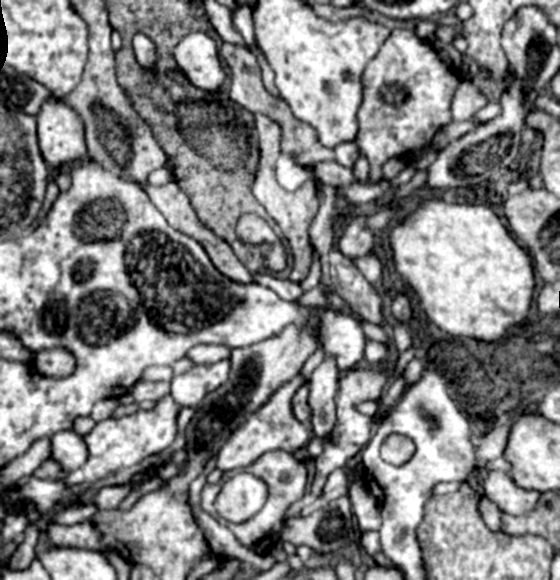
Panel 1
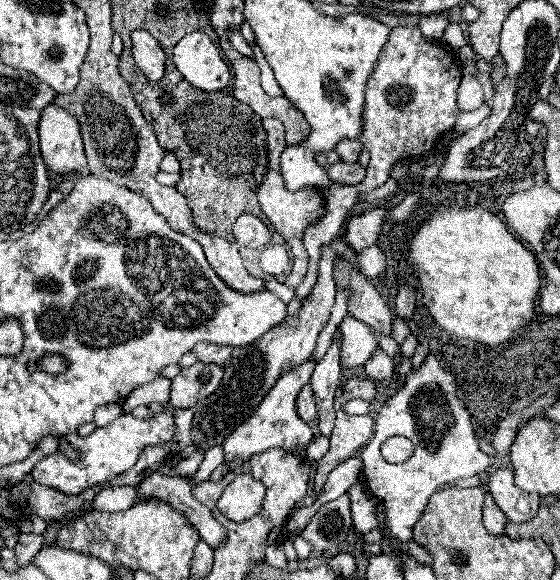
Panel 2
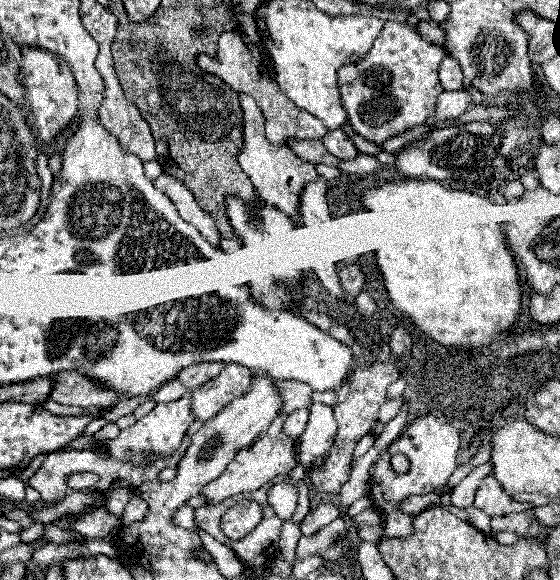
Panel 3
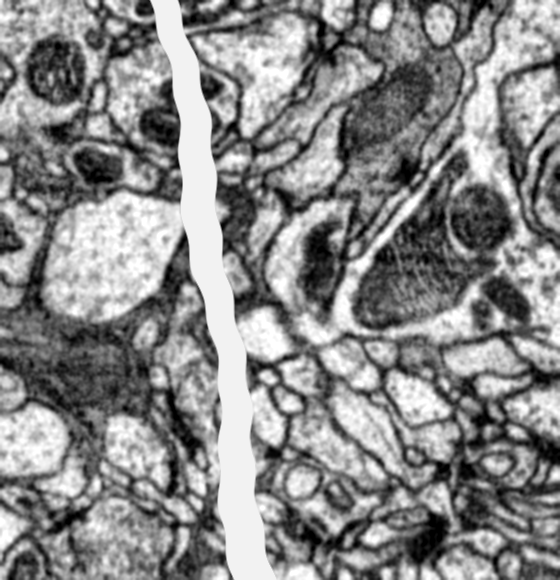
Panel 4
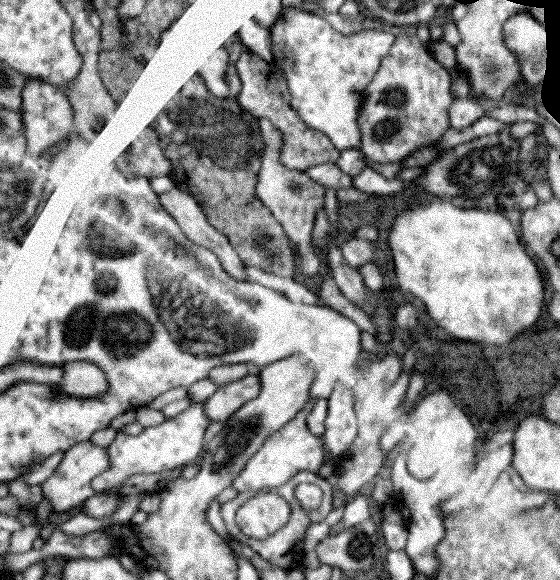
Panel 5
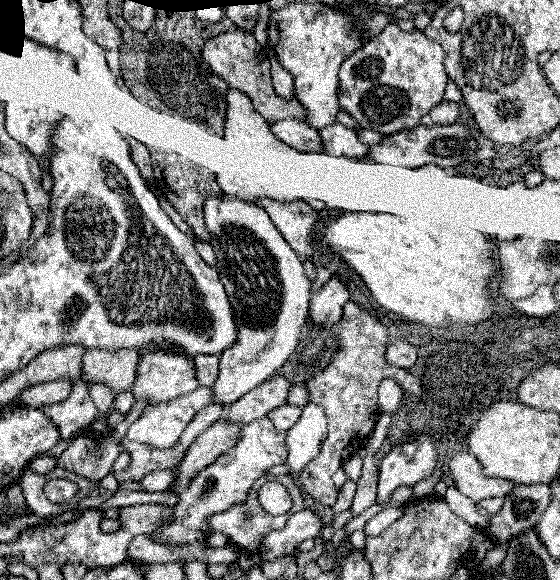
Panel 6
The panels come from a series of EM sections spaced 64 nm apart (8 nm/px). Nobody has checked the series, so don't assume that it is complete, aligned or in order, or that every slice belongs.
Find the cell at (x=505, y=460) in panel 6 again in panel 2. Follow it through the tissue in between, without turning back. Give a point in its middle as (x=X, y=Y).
(x=551, y=460)

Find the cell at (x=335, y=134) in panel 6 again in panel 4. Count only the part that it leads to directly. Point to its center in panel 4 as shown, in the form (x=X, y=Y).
(x=237, y=158)

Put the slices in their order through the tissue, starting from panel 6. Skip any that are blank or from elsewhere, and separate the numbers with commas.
6, 4, 3, 5, 1, 2

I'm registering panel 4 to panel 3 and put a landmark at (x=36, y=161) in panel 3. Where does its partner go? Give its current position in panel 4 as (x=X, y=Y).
(x=535, y=170)

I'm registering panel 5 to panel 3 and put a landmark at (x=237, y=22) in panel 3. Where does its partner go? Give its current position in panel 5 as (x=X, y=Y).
(x=253, y=48)

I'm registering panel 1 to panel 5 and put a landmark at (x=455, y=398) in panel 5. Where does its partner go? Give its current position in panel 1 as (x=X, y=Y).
(x=444, y=390)

